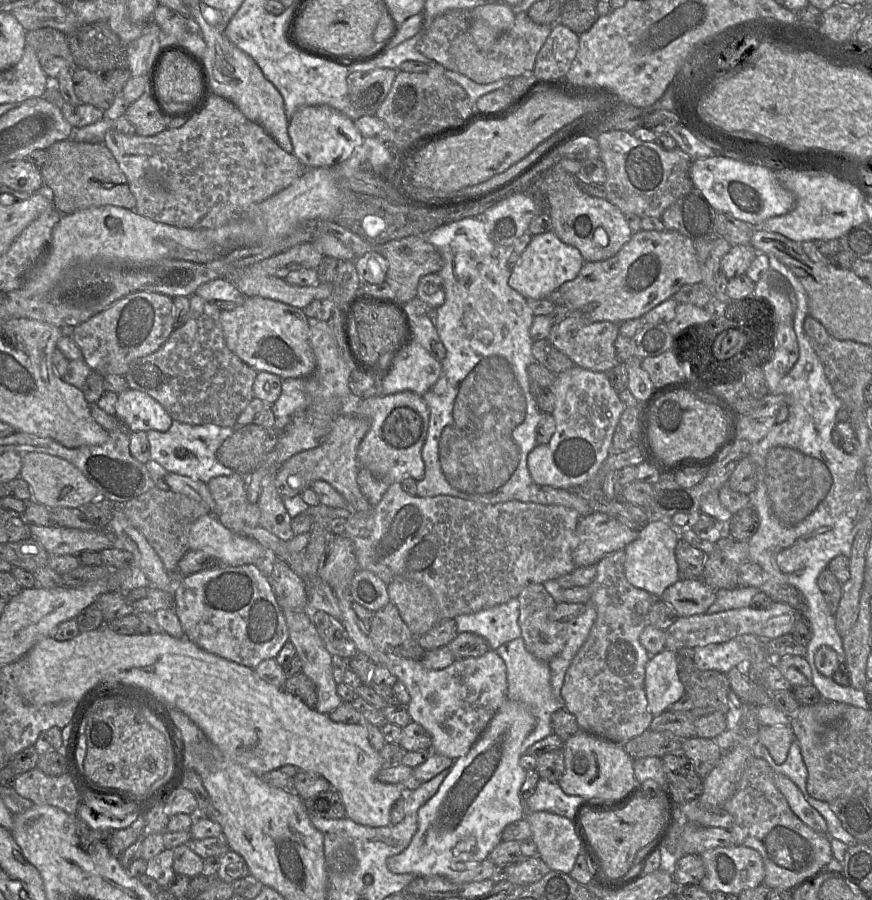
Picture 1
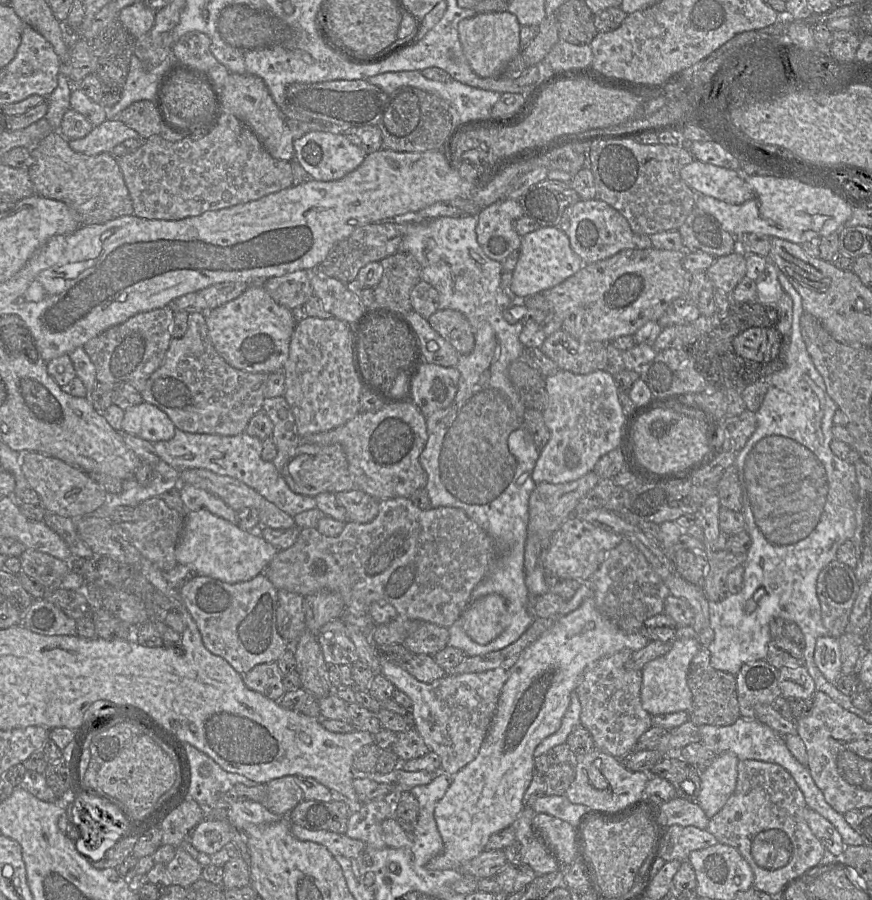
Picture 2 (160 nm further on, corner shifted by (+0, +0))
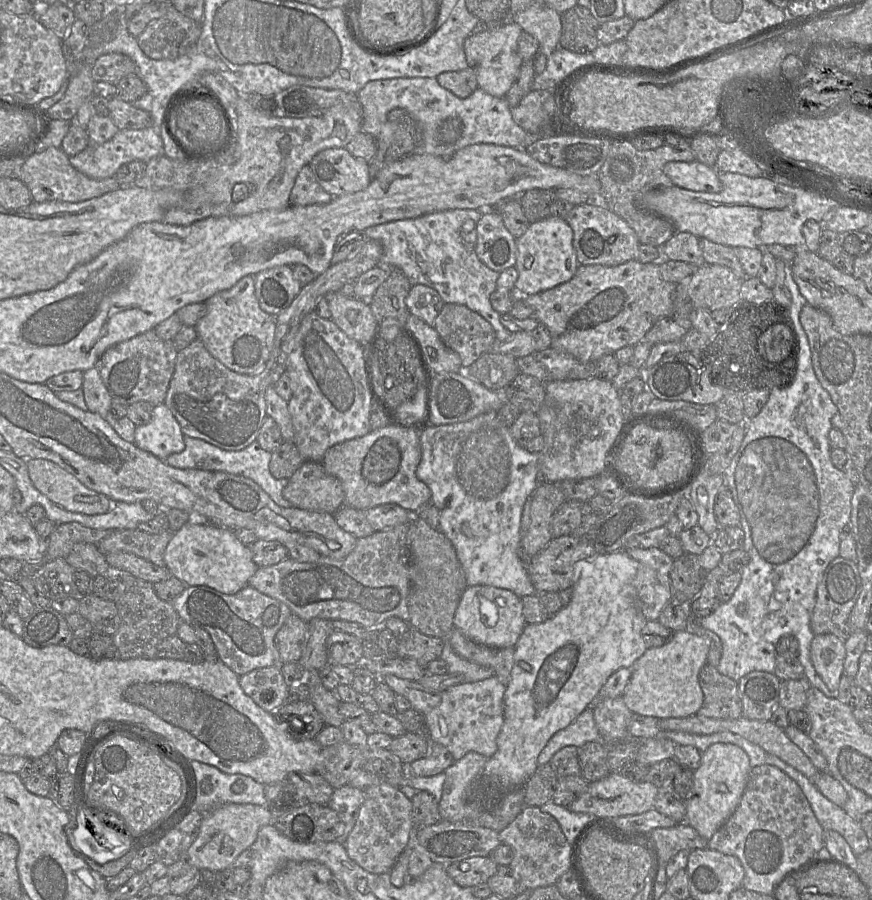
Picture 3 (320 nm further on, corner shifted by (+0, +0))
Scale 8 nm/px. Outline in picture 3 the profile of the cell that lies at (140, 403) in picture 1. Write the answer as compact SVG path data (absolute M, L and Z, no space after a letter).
M165 404L154 406L150 422L136 427L134 444L160 460L185 448L181 427Z

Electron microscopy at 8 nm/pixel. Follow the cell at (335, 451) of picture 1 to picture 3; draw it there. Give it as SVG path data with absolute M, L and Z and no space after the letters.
M305 460L302 466L288 479L283 497L292 507L333 514L345 501L339 480L329 475L323 464Z

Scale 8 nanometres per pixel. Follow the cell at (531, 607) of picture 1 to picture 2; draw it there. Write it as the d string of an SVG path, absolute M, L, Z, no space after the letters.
M590 471L583 477L561 484L547 482L539 483L529 498L528 534L525 546L525 575L529 575L535 568L543 567L543 553L548 550L553 534L562 524L574 515L576 504L585 497L600 481L599 476Z

